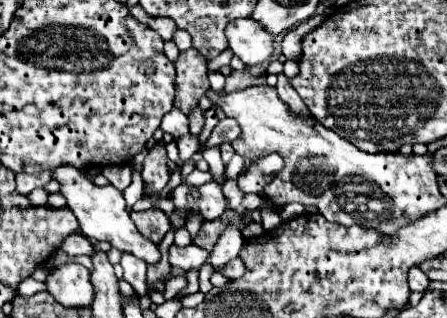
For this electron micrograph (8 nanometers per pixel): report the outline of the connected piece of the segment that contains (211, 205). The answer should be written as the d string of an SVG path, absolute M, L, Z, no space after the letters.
M208 182L200 186L200 212L206 220L214 220L222 216L226 210L226 198L222 194L222 186L216 182Z

